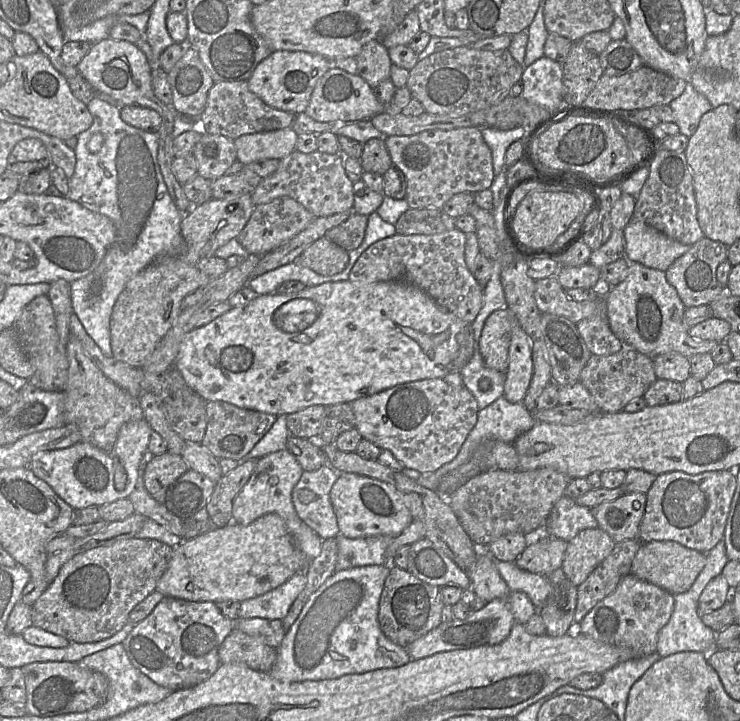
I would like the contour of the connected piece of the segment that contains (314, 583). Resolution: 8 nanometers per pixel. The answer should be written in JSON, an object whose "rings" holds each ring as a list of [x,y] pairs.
{"rings":[[[330,538],[322,541],[320,554],[310,561],[305,575],[306,584],[302,592],[297,596],[287,615],[282,619],[286,631],[298,618],[303,606],[314,593],[334,572],[338,557],[338,539]]]}

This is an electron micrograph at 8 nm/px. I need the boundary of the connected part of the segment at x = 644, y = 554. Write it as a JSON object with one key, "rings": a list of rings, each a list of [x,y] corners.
{"rings":[[[651,541],[643,543],[637,551],[631,573],[637,578],[656,585],[673,595],[688,591],[707,562],[705,553],[687,548],[675,541]]]}

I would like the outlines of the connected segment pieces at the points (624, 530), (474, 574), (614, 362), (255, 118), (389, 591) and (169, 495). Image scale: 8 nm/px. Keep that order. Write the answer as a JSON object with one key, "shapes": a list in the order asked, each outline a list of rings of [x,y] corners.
{"shapes":[[[[644,493],[623,494],[613,501],[591,508],[591,512],[598,522],[598,527],[618,543],[639,538],[646,501],[647,496]]],[[[474,544],[477,561],[473,570],[466,573],[476,597],[488,603],[497,598],[506,598],[511,590],[500,576],[491,553],[483,547]]],[[[624,346],[612,355],[592,354],[582,369],[578,382],[588,390],[600,412],[615,413],[623,411],[633,399],[643,397],[656,379],[653,359],[633,348]]],[[[216,82],[208,92],[206,106],[198,120],[203,133],[236,139],[242,135],[268,132],[292,127],[295,115],[265,104],[248,88],[248,82]]],[[[394,565],[389,569],[380,596],[379,626],[388,639],[405,648],[442,623],[444,605],[439,587],[429,585]]],[[[189,469],[169,485],[162,505],[181,520],[191,519],[205,508],[214,487],[212,480]]]]}

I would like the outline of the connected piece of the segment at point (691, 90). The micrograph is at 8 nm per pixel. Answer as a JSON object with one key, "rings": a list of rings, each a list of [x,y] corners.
{"rings":[[[690,81],[684,92],[669,104],[675,115],[680,134],[691,137],[698,128],[703,114],[713,109],[709,100],[699,93]]]}

